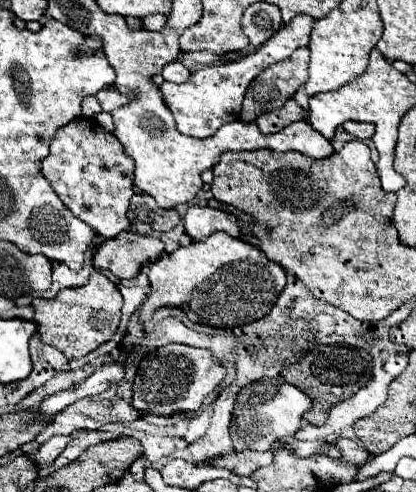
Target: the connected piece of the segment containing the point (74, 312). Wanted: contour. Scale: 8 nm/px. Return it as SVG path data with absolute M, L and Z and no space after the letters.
M93 271L89 281L81 287L61 289L53 299L33 299L35 325L41 341L53 345L65 353L65 357L83 357L109 341L119 325L123 297L115 283L111 283L101 271Z

